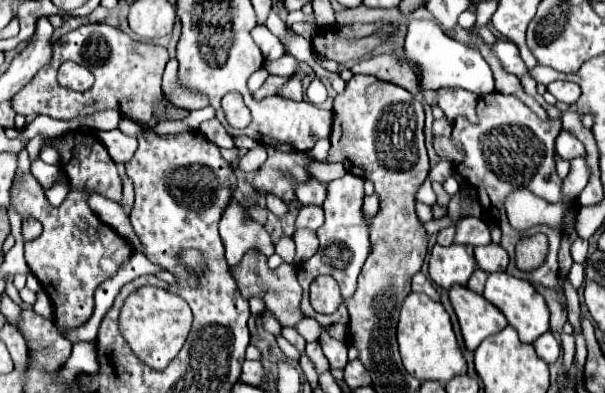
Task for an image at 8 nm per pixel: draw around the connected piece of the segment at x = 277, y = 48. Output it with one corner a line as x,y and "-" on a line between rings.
256,25
252,29
252,39
254,43
260,47
262,55
272,61
272,59
278,59
284,55
284,45
280,43
280,39
276,35
272,35
264,25

